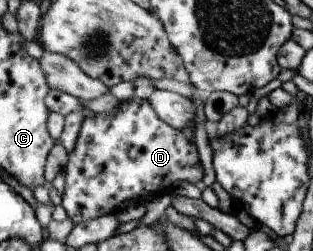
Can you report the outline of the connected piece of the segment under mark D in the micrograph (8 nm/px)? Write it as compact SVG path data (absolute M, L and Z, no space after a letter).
M133 96L119 102L120 105L112 113L92 112L88 119L84 119L74 151L68 153L70 159L63 169L66 185L61 194L60 205L74 225L110 214L118 207L125 207L126 202L145 205L148 199L154 199L158 195L171 195L174 185L180 181L202 187L204 171L195 141L184 137L180 130L158 119L156 111L152 109L152 105L146 103L146 99Z

